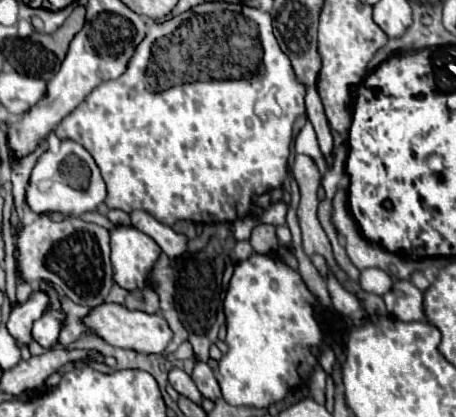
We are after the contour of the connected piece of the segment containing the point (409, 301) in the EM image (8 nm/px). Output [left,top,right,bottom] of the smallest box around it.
[383,281,427,321]

